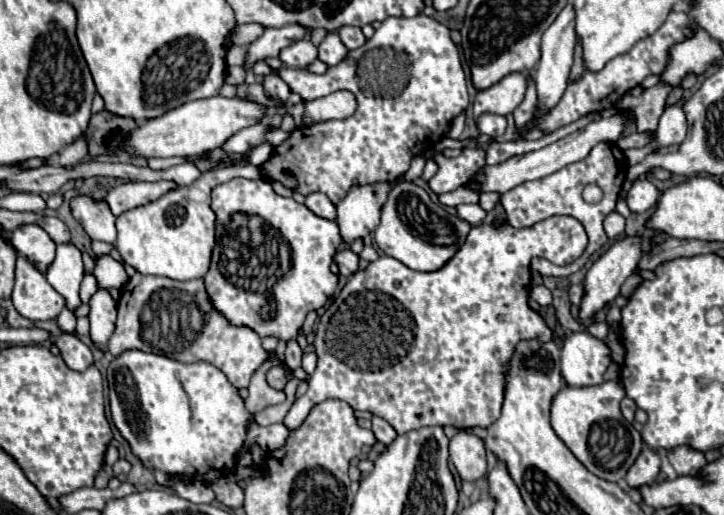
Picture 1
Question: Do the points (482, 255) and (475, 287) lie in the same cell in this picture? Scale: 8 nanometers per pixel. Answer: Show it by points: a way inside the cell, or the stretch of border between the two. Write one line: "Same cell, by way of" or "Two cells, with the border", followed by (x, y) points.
Same cell, by way of (481, 271)

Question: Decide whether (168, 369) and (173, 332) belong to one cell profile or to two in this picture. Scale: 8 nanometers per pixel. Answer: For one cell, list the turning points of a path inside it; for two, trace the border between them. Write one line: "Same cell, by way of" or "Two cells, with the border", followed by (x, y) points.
Two cells, with the border (115, 357), (121, 356), (121, 353), (129, 349), (140, 349), (141, 351), (166, 355), (181, 363), (204, 361), (214, 365), (223, 373)

